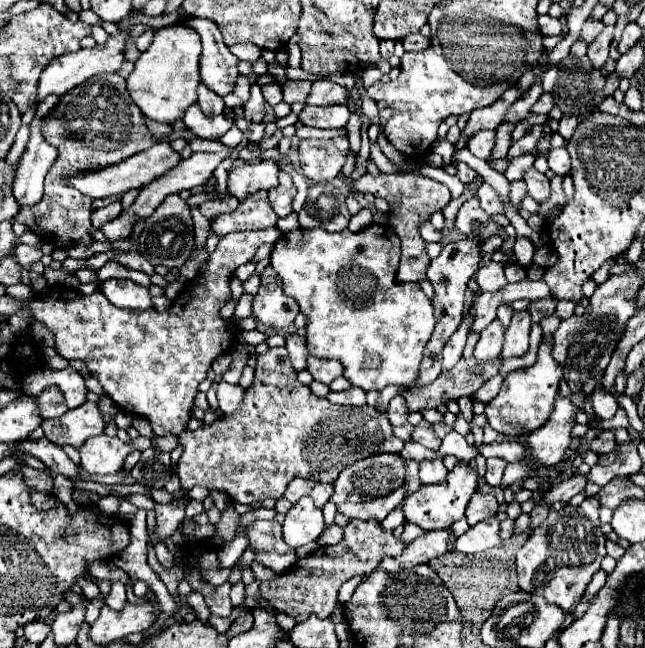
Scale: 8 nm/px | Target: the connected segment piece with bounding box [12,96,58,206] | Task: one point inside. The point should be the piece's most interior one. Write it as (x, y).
(39, 155)

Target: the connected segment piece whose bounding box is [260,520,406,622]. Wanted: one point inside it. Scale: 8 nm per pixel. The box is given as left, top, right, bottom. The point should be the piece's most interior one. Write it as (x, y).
(311, 586)

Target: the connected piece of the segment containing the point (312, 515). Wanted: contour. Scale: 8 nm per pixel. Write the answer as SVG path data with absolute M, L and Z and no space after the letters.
M310 498L298 500L284 518L284 540L290 548L304 546L318 540L324 532L324 514Z

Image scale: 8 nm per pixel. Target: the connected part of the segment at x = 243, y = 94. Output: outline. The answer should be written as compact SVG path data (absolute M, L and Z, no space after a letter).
M238 76L232 94L236 94L242 102L248 102L248 98L250 98L250 86L252 86L252 82L250 82L248 76Z

